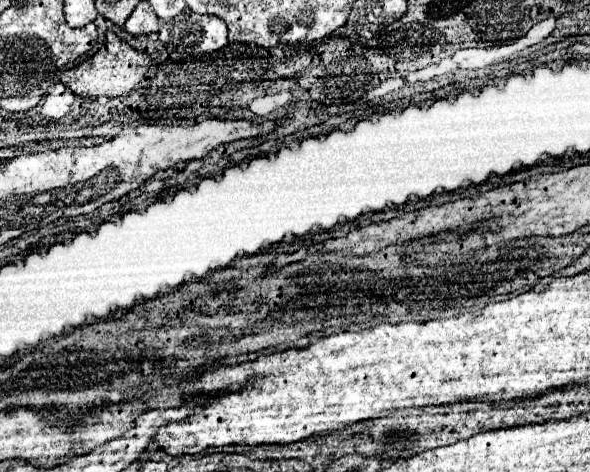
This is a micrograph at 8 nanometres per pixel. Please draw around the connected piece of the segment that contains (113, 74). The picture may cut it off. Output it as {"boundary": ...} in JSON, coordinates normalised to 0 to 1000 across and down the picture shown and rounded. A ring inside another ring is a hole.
{"boundary":[[[181,66],[178,91],[171,95],[171,104],[158,121],[151,121],[147,129],[134,133],[131,142],[114,146],[103,159],[103,176],[110,176],[134,206],[171,206],[171,201],[198,206],[198,201],[215,201],[222,189],[229,189],[236,180],[236,172],[249,155],[253,138],[256,138],[253,117],[225,104],[219,91],[212,91],[192,66]]]}

